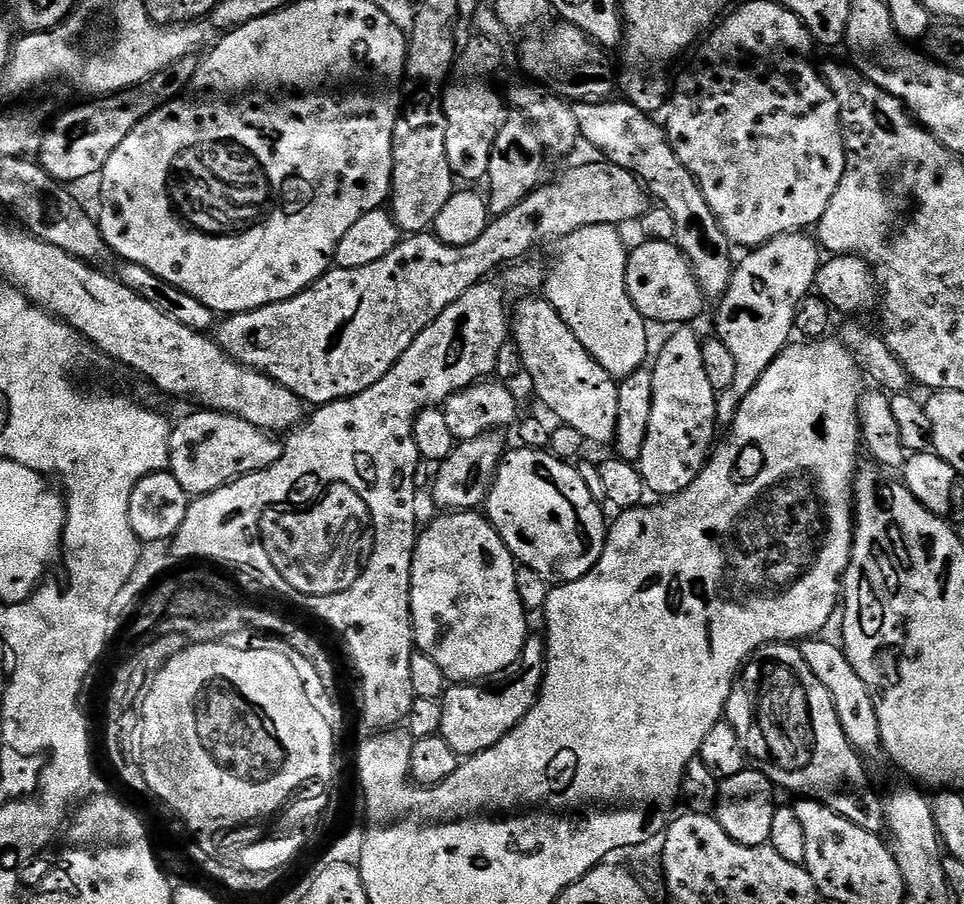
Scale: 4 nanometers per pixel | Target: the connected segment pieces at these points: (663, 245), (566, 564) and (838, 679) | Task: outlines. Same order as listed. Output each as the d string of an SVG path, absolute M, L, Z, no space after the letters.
M644 240L628 253L626 286L634 306L644 315L645 321L657 320L660 324L684 326L700 312L706 298L700 292L692 267L675 243L667 240Z
M517 447L501 459L500 466L496 469L496 480L486 501L486 518L523 567L538 570L538 574L542 574L542 578L553 585L574 582L586 575L598 562L604 549L604 541L608 539L604 512L600 509L601 501L590 494L578 468L569 461L561 460L548 450Z
M809 638L799 645L802 658L806 658L806 666L810 666L814 678L826 686L830 698L836 707L838 722L842 722L842 730L853 748L861 754L867 754L881 747L880 731L878 730L878 714L874 710L872 692L858 678L854 666L850 666L850 658L839 643L831 644L825 638Z

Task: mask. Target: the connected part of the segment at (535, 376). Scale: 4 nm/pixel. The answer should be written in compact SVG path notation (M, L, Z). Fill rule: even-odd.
M528 294L525 300L516 304L512 312L512 340L516 343L516 352L532 379L532 388L536 396L557 416L559 423L566 427L573 427L582 434L585 441L596 444L611 445L616 438L618 426L618 380L598 363L595 358L574 338L574 330L562 322L558 310L550 306L550 302L536 294Z

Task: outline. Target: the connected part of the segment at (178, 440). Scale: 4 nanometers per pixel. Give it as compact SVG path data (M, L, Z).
M195 411L175 421L168 447L168 468L189 497L207 496L239 476L261 472L280 460L284 444L275 435L225 412Z

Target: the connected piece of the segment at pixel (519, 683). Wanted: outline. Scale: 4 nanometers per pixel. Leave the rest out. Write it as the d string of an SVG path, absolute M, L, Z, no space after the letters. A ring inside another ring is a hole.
M532 634L525 642L520 657L505 672L483 682L452 684L445 691L442 697L442 726L438 734L446 738L446 742L450 742L450 750L454 750L461 758L477 756L482 750L490 750L495 744L502 742L502 738L506 738L506 734L510 734L510 730L514 730L518 722L526 718L526 714L530 714L534 702L540 697L540 687L543 681L544 642L539 635Z

